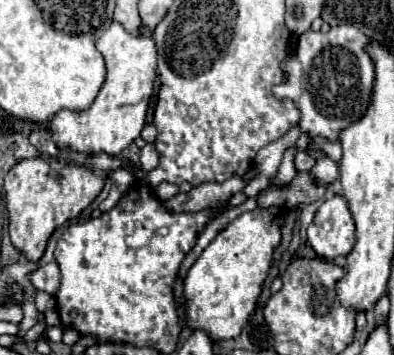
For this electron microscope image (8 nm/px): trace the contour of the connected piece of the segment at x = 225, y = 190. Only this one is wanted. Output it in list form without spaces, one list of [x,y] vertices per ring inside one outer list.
[[[232,176],[230,180],[218,184],[218,182],[206,182],[200,184],[196,188],[192,188],[188,194],[180,192],[174,198],[170,198],[168,202],[162,202],[166,210],[180,214],[180,212],[202,212],[208,210],[212,206],[218,206],[226,200],[230,200],[234,194],[242,192],[246,186],[246,178],[242,176]]]

